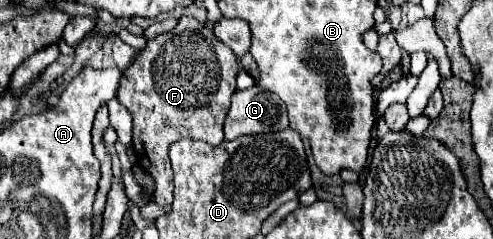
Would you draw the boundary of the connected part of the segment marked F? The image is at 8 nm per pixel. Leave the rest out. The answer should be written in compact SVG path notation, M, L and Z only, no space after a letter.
M183 16L179 26L171 32L159 34L149 40L147 46L137 54L137 60L123 72L117 100L129 110L133 118L133 148L143 170L147 170L155 180L155 202L169 206L173 202L173 170L169 162L169 146L179 138L197 138L209 144L223 142L223 120L231 106L231 96L235 92L235 78L239 72L239 62L235 54L225 46L207 24L195 18Z

